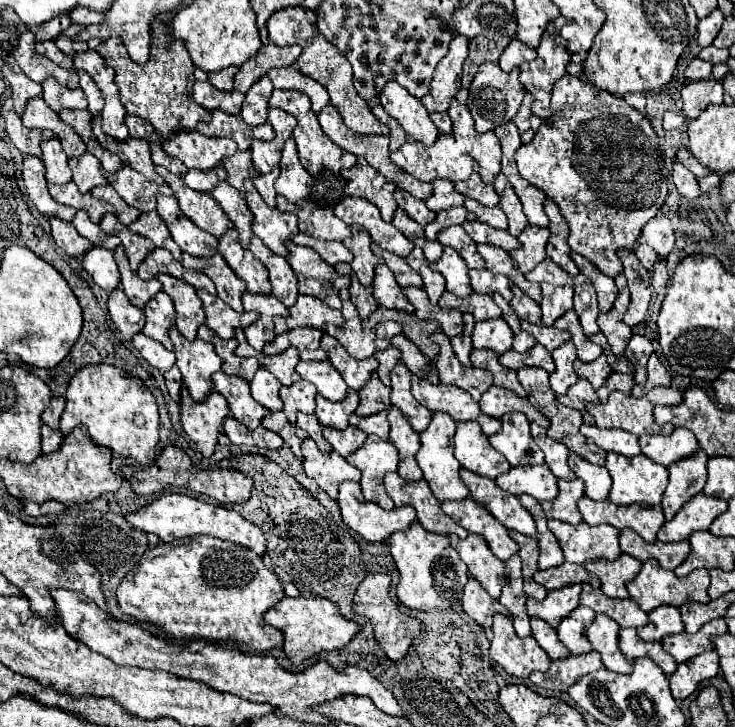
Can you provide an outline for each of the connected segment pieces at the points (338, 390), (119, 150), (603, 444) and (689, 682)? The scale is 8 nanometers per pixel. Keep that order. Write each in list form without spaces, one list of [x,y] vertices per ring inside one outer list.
[[[299,361],[297,373],[313,383],[317,391],[329,401],[341,401],[347,395],[345,381],[337,375],[335,367],[329,361]]]
[[[95,115],[93,117],[93,133],[97,137],[97,141],[119,155],[121,161],[125,161],[129,167],[133,167],[135,171],[139,171],[141,175],[145,175],[147,179],[155,181],[155,183],[161,183],[161,177],[153,171],[153,161],[151,161],[151,153],[149,153],[149,143],[145,139],[135,139],[135,137],[127,137],[123,141],[117,141],[109,135],[105,135],[101,131],[101,123],[99,123],[99,117]]]
[[[581,425],[581,433],[593,439],[601,449],[621,453],[627,457],[639,455],[639,437],[621,429],[601,429],[597,425]]]
[[[717,651],[701,653],[685,663],[677,665],[677,671],[669,677],[671,693],[675,699],[687,699],[703,679],[715,677],[719,671]]]

